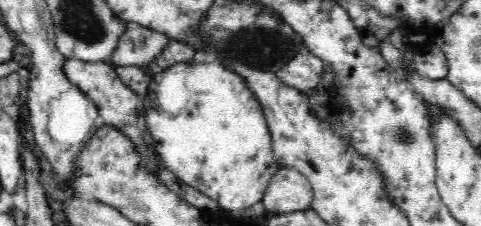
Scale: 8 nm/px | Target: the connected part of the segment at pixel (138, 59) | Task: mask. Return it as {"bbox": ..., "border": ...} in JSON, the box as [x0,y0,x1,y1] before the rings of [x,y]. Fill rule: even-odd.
{"bbox":[113,28,178,69],"border":[[[146,28],[129,30],[121,38],[117,54],[113,54],[113,63],[123,68],[148,69],[165,48],[178,42],[173,36]]]}

